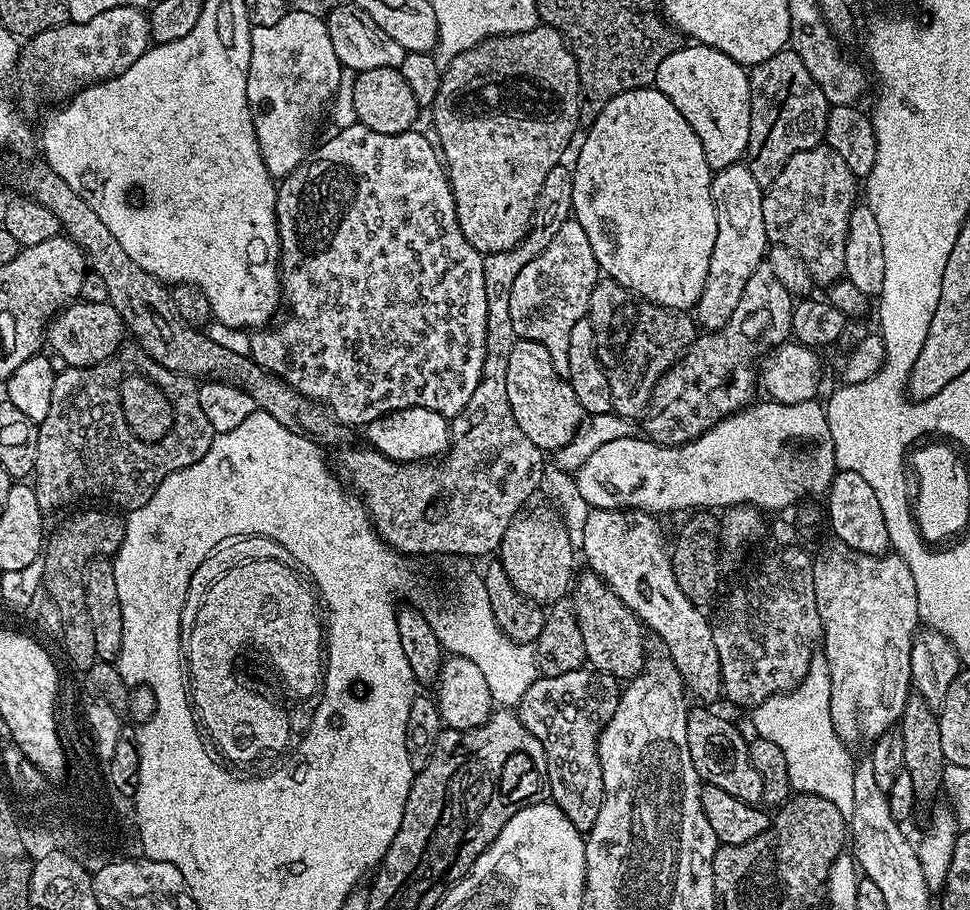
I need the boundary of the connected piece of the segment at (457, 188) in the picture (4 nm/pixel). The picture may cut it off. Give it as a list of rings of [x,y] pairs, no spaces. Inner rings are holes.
[[[537,26],[518,34],[492,36],[458,54],[443,69],[430,112],[462,234],[482,254],[510,250],[532,224],[534,202],[546,174],[565,159],[564,151],[581,127],[580,75],[563,32]]]

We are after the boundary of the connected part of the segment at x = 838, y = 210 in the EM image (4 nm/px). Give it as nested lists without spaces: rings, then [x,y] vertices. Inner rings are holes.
[[[827,146],[794,154],[794,158],[790,158],[790,162],[782,166],[782,174],[778,174],[778,178],[774,178],[772,185],[765,191],[762,218],[766,218],[766,234],[769,241],[794,250],[794,254],[798,254],[798,258],[806,262],[817,285],[829,286],[844,276],[846,234],[850,226],[850,214],[858,203],[856,192],[858,196],[857,176],[852,173],[850,166],[846,166],[846,162],[842,162],[840,155],[834,154],[834,150]]]

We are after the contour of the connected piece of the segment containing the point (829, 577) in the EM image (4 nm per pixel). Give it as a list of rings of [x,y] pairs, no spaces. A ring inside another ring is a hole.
[[[839,542],[824,544],[812,558],[814,570],[814,594],[818,598],[818,614],[822,618],[824,634],[822,637],[822,654],[828,659],[830,666],[830,716],[836,727],[836,733],[845,744],[852,746],[860,735],[875,738],[888,728],[893,727],[899,721],[902,710],[906,706],[910,693],[913,691],[912,671],[910,670],[910,654],[914,646],[914,638],[921,627],[920,615],[918,614],[918,590],[914,587],[914,577],[910,575],[910,568],[901,556],[885,554],[883,556],[871,556],[862,554],[850,546]]]

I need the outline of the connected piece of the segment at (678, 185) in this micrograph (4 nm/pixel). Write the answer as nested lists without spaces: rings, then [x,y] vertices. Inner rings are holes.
[[[655,86],[618,94],[585,132],[572,168],[572,211],[590,238],[590,250],[594,250],[601,273],[660,308],[691,309],[706,286],[706,270],[710,270],[710,254],[714,254],[714,238],[718,238],[712,197],[714,170],[706,162],[698,134]]]

